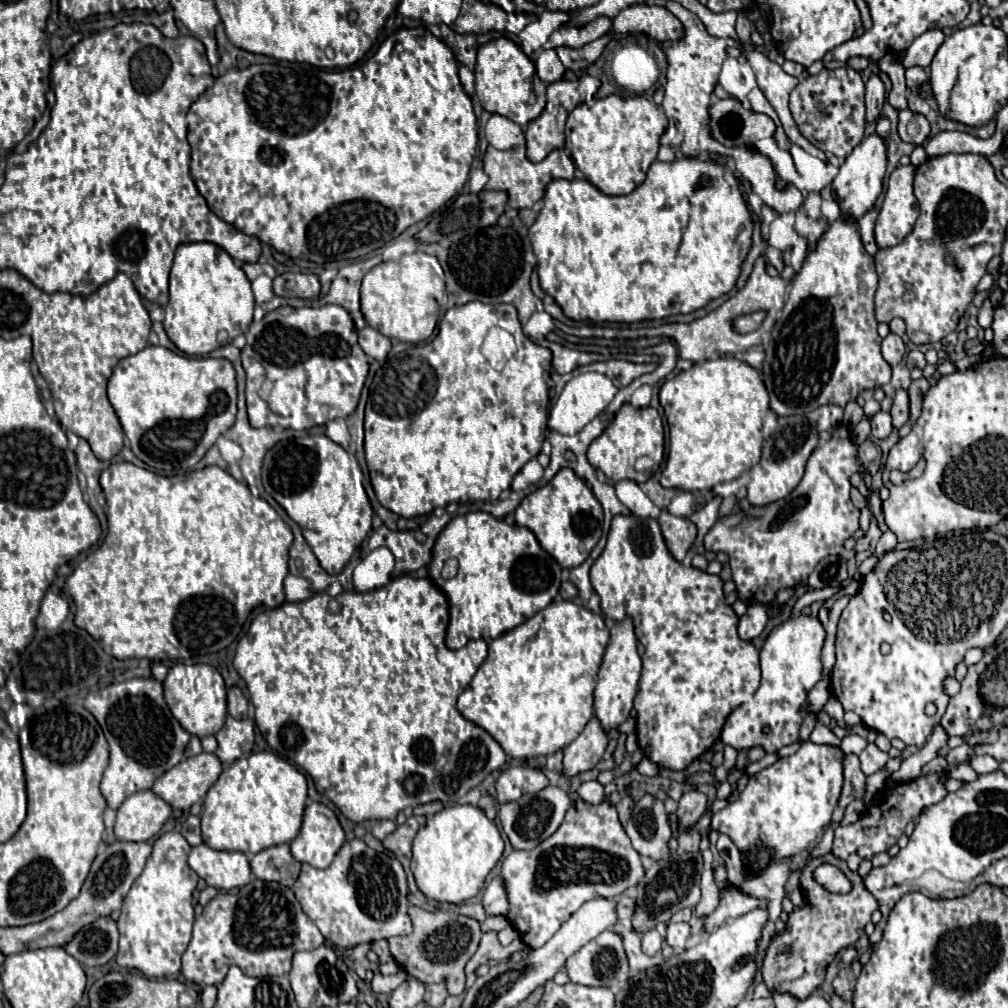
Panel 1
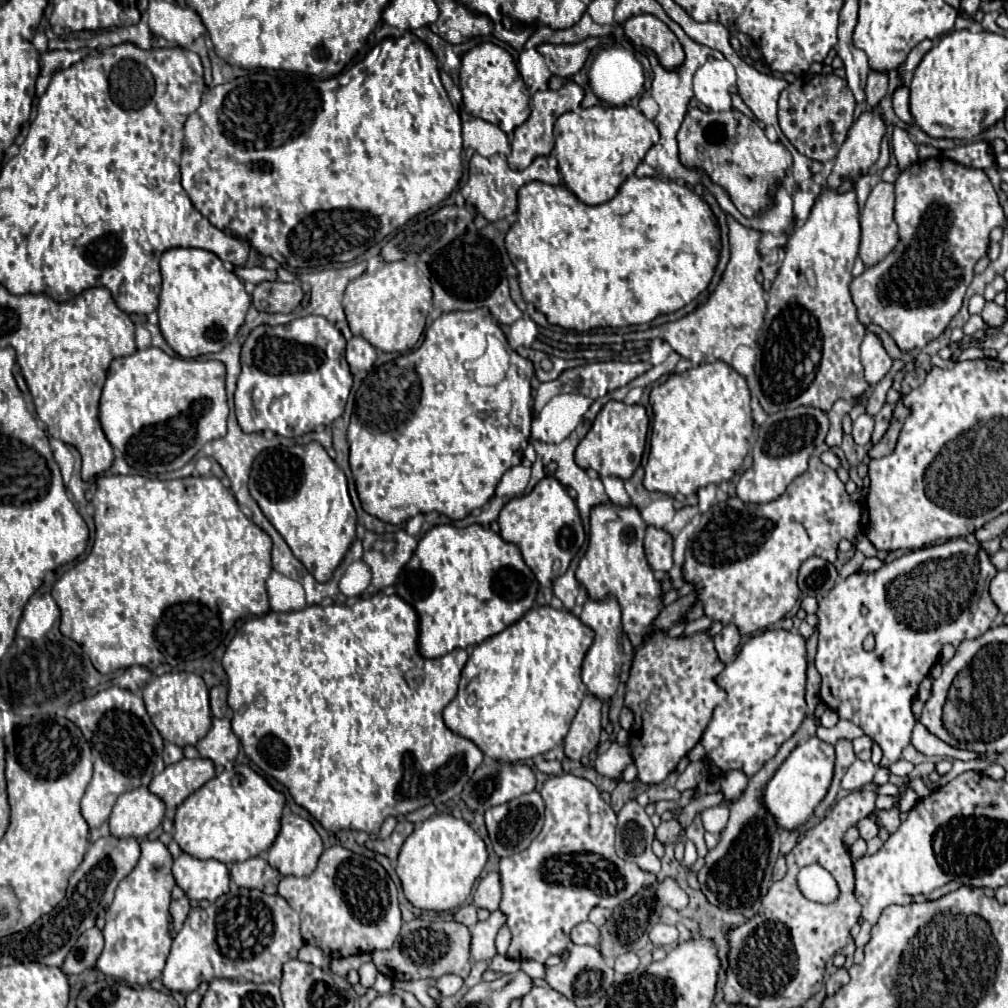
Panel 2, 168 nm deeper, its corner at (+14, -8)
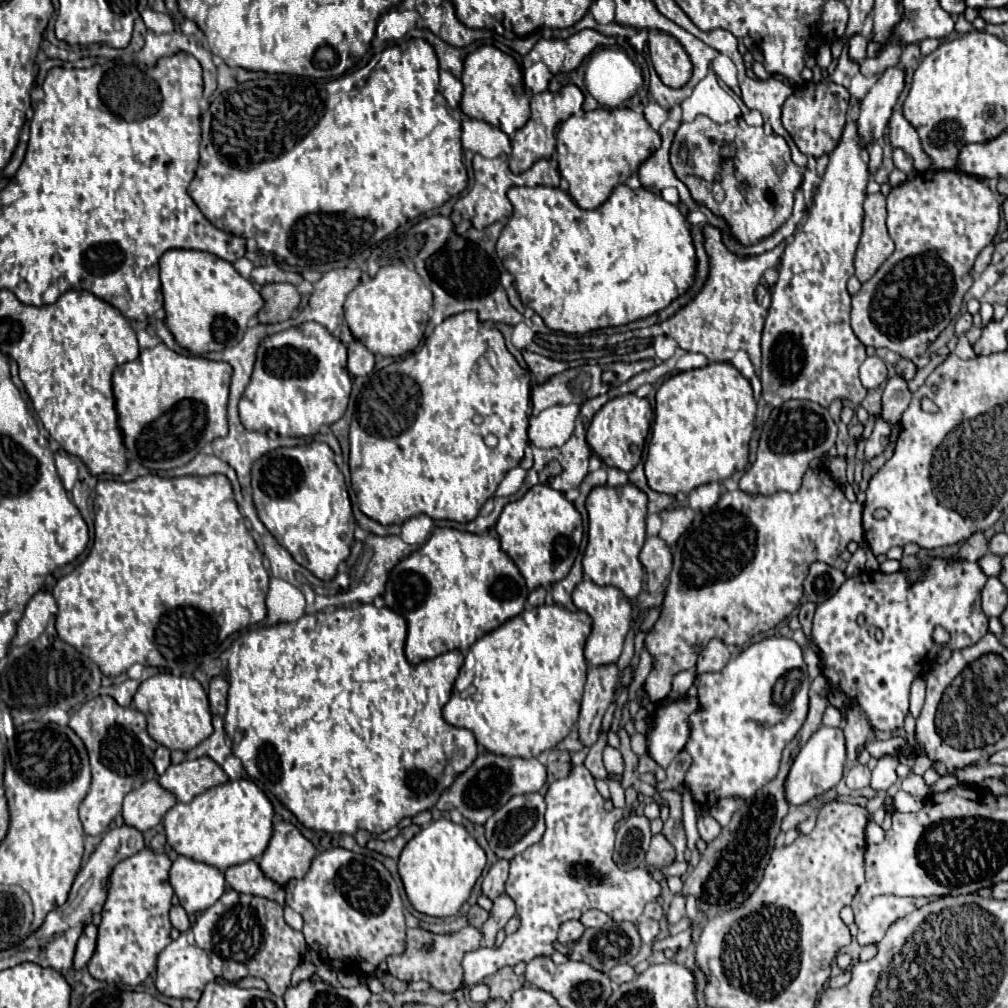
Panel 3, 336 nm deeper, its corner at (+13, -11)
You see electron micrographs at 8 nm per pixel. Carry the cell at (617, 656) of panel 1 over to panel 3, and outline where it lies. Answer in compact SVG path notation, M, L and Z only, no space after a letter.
M581 580L573 592L573 604L579 610L585 610L593 618L593 628L591 628L591 634L585 644L587 662L591 666L615 664L623 650L623 642L625 642L625 636L631 626L631 614L633 614L631 600L615 586L597 586L591 580Z

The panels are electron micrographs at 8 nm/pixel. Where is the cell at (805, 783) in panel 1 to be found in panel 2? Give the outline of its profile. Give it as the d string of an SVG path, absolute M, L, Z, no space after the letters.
M810 737L808 741L796 745L796 749L772 775L772 779L764 785L760 803L774 817L780 829L794 831L814 815L816 805L824 799L830 787L832 771L834 771L834 747L818 737Z

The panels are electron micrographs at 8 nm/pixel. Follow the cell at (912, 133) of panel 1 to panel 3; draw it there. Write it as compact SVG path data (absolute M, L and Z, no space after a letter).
M899 148L893 150L893 162L895 162L895 168L899 168L905 174L913 170L913 158L909 154L905 154L903 150L899 150Z

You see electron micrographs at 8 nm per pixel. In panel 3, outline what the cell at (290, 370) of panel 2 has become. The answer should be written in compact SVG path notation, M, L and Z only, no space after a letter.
M305 322L301 326L283 330L279 334L267 336L257 352L255 370L249 386L239 402L241 422L247 430L267 432L273 430L279 436L313 436L321 426L331 426L337 422L349 402L351 378L347 372L347 348L341 340L333 338L327 328L317 322Z

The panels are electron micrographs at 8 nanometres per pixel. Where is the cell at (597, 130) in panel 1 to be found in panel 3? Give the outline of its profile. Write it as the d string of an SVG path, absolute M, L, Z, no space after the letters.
M597 108L591 112L585 112L581 116L571 116L565 120L557 132L556 153L558 169L561 176L569 182L569 196L575 200L579 208L593 210L601 206L615 186L623 184L631 174L637 172L637 168L661 146L661 136L649 126L643 114L631 110L631 108Z

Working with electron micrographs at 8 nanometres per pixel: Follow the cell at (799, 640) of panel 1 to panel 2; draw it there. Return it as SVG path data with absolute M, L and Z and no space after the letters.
M776 629L750 637L736 661L728 663L718 675L718 685L728 697L716 707L702 735L708 759L722 771L740 769L752 777L804 721L806 672L806 639L800 633Z

